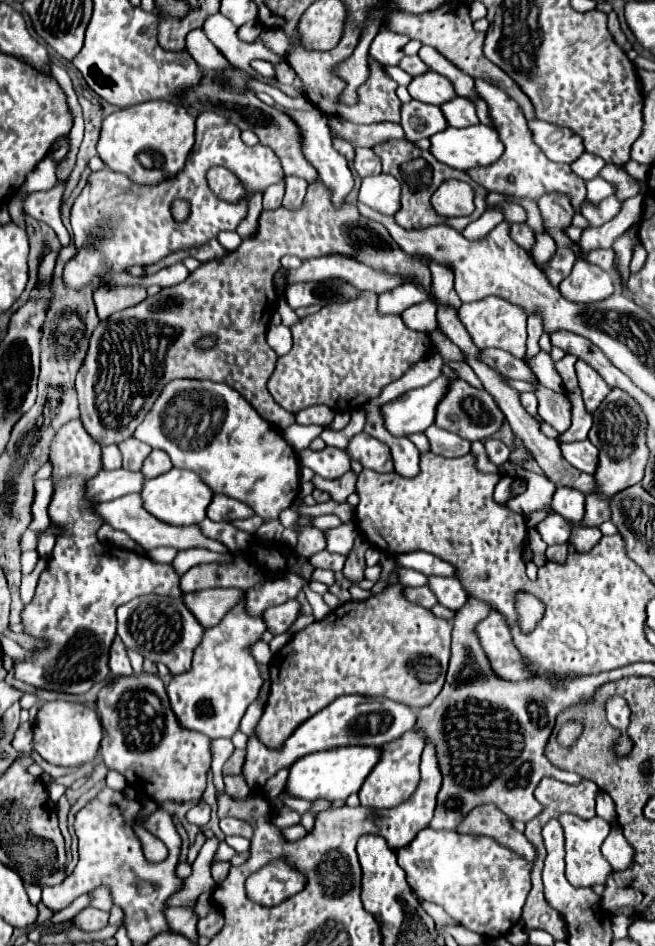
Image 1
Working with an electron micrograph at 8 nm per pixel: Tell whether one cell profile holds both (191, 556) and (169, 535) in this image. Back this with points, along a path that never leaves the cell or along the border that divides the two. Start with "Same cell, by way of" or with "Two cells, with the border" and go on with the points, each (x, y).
Two cells, with the border (178, 551), (186, 550), (187, 548), (203, 547), (204, 549), (210, 550), (211, 552), (216, 552), (218, 554), (228, 553)

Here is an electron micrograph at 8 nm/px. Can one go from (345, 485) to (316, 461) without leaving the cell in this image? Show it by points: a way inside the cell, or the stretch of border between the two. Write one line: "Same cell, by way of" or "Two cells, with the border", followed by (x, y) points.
Two cells, with the border (316, 474), (325, 479), (337, 479), (343, 476), (345, 473), (349, 472), (350, 469)

